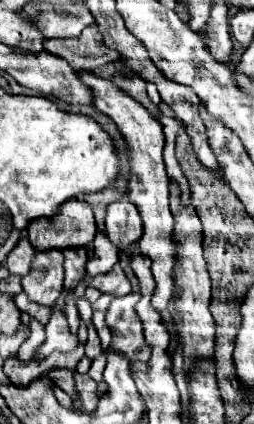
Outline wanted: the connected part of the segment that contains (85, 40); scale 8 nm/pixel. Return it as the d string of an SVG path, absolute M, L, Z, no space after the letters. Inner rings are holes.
M96 23L88 25L80 33L78 39L76 37L74 39L46 39L44 49L52 55L66 59L72 65L72 69L94 71L100 65L120 59L120 53L116 49L110 49L104 43L104 37Z

